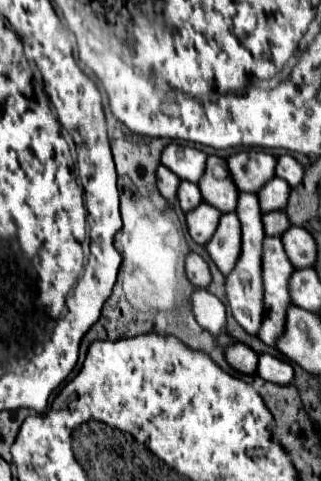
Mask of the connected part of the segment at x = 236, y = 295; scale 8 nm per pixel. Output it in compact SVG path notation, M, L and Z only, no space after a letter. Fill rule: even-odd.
M240 193L236 215L242 225L242 255L238 265L230 275L226 275L226 293L230 311L236 321L252 335L258 335L262 327L262 319L266 313L264 305L264 289L262 289L262 243L264 243L264 229L262 229L262 211L258 205L256 193Z

